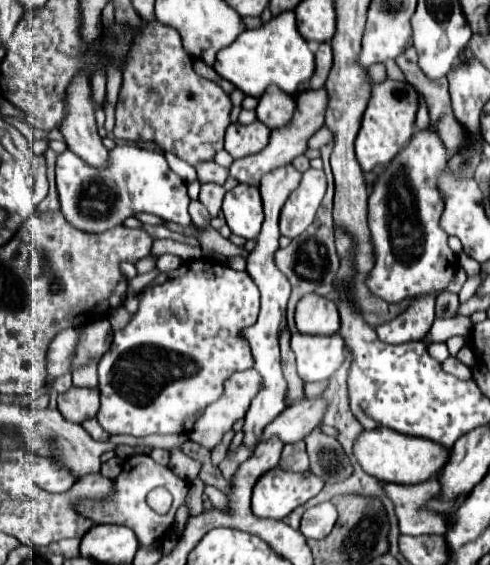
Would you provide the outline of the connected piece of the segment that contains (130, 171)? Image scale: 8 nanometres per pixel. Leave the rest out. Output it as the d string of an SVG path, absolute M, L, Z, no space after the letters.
M119 142L111 150L111 166L107 166L107 170L89 170L91 180L81 180L81 158L71 150L65 150L57 156L55 172L63 214L79 230L103 232L119 226L135 212L149 212L183 226L191 224L187 212L191 202L187 196L187 186L177 174L171 172L161 152L145 150L131 142Z

